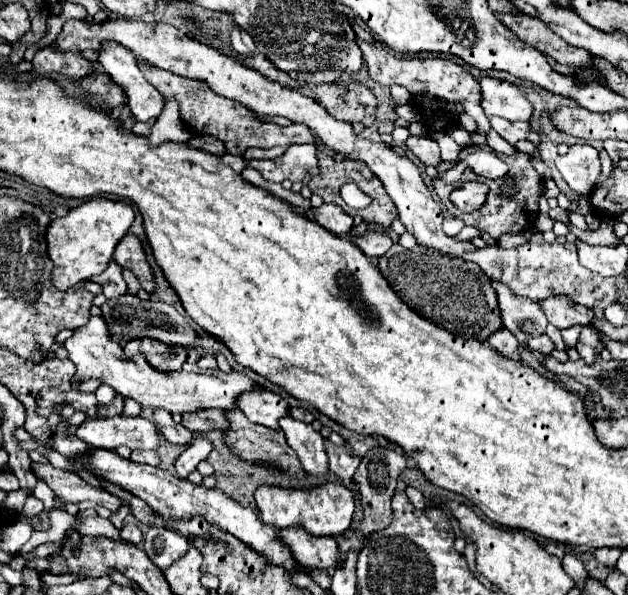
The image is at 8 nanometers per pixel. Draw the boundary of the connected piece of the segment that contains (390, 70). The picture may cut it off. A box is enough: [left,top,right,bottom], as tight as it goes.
[359,40,491,132]

